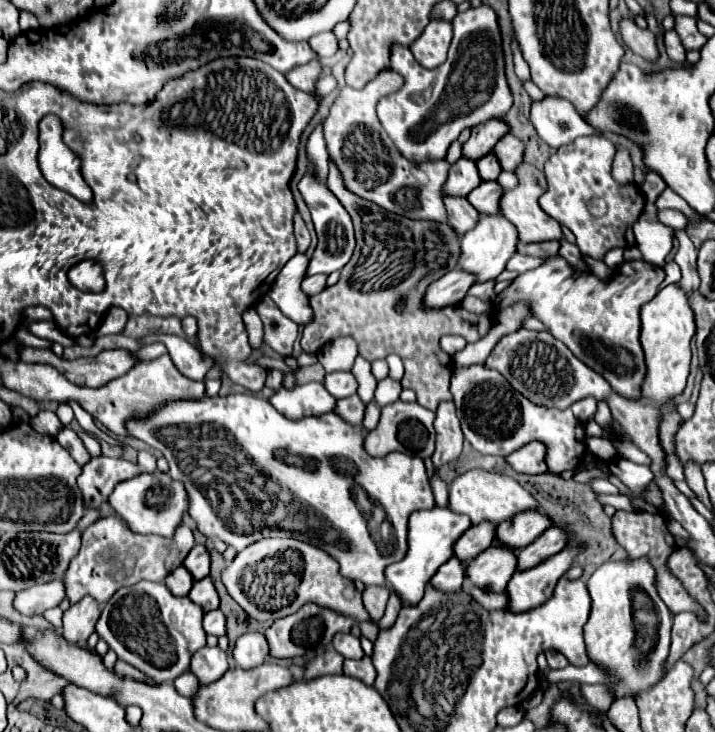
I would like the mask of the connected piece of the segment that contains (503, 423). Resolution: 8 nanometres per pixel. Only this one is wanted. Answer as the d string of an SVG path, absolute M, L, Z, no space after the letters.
M483 364L469 366L469 370L453 370L451 394L457 406L457 416L463 426L465 438L481 454L507 456L527 442L539 440L547 444L547 466L551 472L573 470L585 460L587 436L585 426L567 410L549 410L535 406L523 394L517 394L509 382Z

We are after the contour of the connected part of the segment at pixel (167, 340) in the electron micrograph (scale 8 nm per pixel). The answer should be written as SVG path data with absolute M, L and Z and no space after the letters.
M159 336L159 338L143 338L141 344L151 344L151 342L163 342L169 350L171 360L175 362L177 370L185 374L191 380L205 380L205 374L215 366L215 360L201 352L197 346L187 342L181 336Z

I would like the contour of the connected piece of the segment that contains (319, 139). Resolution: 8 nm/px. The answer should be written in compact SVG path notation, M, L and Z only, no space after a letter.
M323 122L319 126L315 126L315 130L311 132L309 140L307 140L307 158L311 162L311 166L315 168L315 174L325 180L327 178L327 158L329 158L329 152L327 152L327 144L325 144L325 138L323 138Z

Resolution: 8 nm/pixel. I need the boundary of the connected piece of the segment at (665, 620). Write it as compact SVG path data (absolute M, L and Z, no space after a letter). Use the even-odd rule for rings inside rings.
M647 558L605 562L595 570L595 574L587 582L593 600L591 616L589 622L585 624L587 654L595 664L603 666L605 670L621 678L621 684L613 686L617 698L621 696L637 698L639 692L647 690L663 676L663 662L669 654L673 616L665 606L665 602L659 598L655 584L657 584L657 574ZM639 592L653 602L649 622L639 622L635 618L639 610L639 606L635 604L635 594Z

